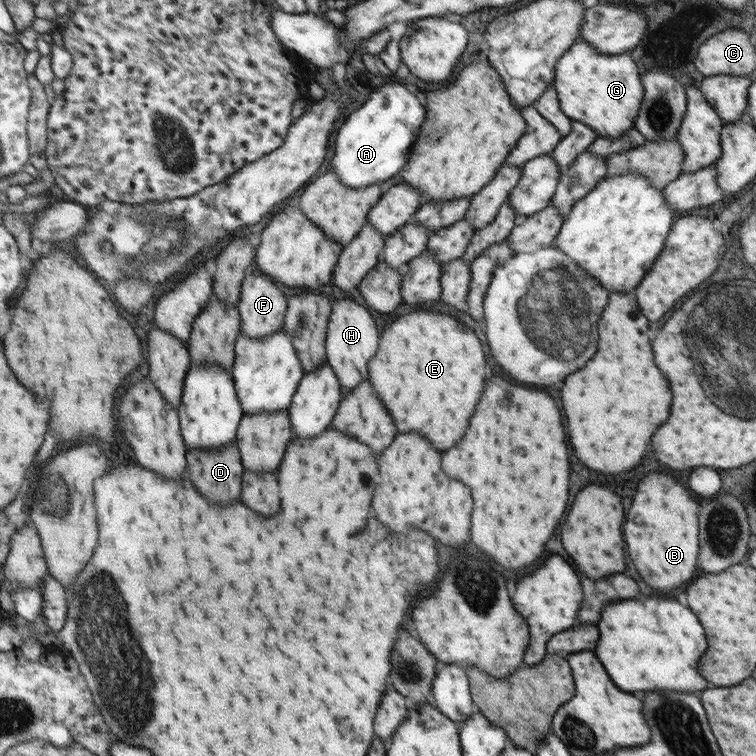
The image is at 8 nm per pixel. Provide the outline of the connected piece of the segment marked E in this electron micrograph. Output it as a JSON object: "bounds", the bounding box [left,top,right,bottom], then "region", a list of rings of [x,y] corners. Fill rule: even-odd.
{"bounds":[369,305,486,450],"region":[[[441,305],[418,308],[398,316],[384,327],[384,344],[380,344],[380,356],[372,360],[372,376],[369,376],[372,384],[376,384],[376,392],[388,400],[388,408],[392,408],[396,424],[400,424],[400,432],[424,432],[432,444],[440,444],[444,450],[452,448],[464,436],[468,418],[474,414],[486,380],[486,354],[482,342],[474,332],[462,332],[464,326]]]}

